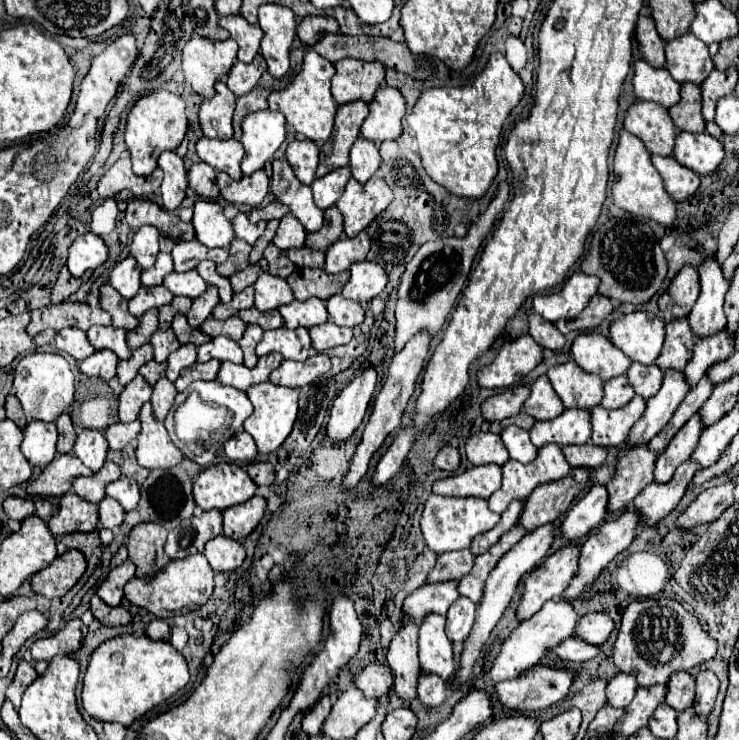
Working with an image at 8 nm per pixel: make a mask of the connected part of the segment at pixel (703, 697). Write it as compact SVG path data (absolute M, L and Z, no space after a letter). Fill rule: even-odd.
M706 670L696 676L696 700L694 700L694 710L698 716L706 718L710 710L714 708L714 700L718 694L718 678L714 672Z

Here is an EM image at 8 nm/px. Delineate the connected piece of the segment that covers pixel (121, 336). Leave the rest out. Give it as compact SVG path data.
M92 326L86 332L90 344L96 350L112 350L118 358L126 360L130 358L130 348L126 346L126 330L122 328L114 328L114 326Z

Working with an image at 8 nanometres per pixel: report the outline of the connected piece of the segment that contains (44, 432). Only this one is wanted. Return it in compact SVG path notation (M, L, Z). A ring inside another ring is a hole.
M30 420L24 428L24 456L32 466L44 468L56 456L56 424Z

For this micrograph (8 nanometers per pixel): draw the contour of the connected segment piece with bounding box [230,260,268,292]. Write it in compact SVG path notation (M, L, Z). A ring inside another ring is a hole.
M260 260L258 264L248 266L246 270L240 270L240 272L236 272L236 274L232 274L232 276L230 276L230 282L232 282L234 292L242 292L246 286L252 286L252 284L258 280L258 276L264 274L266 270L268 270L266 260Z

